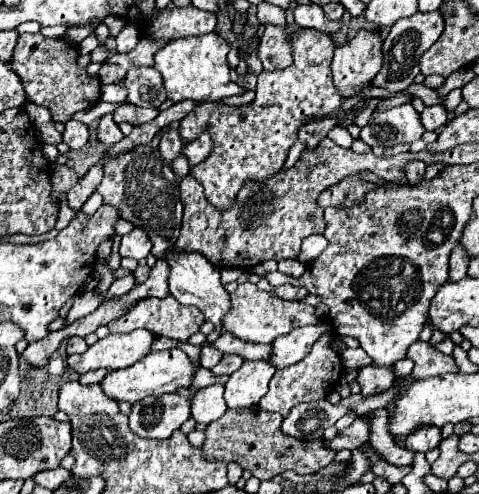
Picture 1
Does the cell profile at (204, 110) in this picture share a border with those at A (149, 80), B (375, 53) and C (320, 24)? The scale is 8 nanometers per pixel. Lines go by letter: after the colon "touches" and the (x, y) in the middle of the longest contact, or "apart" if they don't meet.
A: apart
B: touches (331, 75)
C: touches (317, 31)

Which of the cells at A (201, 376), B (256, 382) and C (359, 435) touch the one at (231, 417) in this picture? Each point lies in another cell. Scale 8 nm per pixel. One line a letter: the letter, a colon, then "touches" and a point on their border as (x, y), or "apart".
A: apart
B: touches (243, 408)
C: touches (327, 446)

